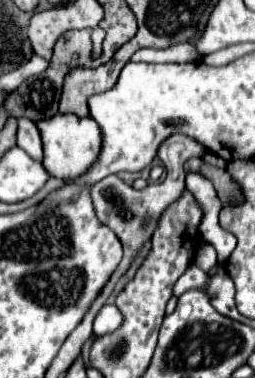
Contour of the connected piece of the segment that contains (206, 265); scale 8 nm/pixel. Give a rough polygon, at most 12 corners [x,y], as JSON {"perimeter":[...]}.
{"perimeter":[[206,244],[194,258],[204,270],[216,266],[216,250]]}

